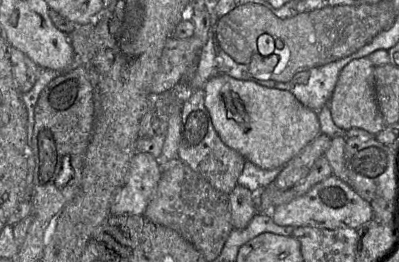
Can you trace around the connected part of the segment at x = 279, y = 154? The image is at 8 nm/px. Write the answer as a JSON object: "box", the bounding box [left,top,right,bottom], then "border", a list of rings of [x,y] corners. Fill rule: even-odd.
{"box":[204,75,321,170],"border":[[[219,75],[207,81],[204,91],[205,106],[223,143],[261,169],[271,170],[285,166],[321,133],[318,114],[305,107],[289,91],[268,88],[227,75]]]}

